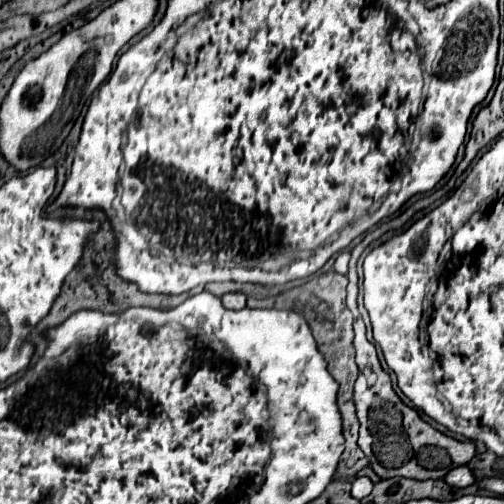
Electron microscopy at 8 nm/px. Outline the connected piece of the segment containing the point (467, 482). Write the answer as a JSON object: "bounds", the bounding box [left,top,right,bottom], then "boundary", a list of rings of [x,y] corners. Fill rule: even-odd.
{"bounds":[446,467,476,489],"boundary":[[[456,467],[454,471],[450,471],[450,475],[446,475],[446,483],[450,483],[452,487],[464,489],[464,487],[474,485],[476,479],[468,467]]]}

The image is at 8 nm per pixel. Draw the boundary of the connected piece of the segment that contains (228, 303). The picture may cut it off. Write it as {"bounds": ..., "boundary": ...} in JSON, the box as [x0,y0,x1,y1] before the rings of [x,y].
{"bounds":[222,293,246,309],"boundary":[[[226,293],[222,297],[222,303],[226,309],[244,309],[246,307],[246,295],[244,293]]]}

